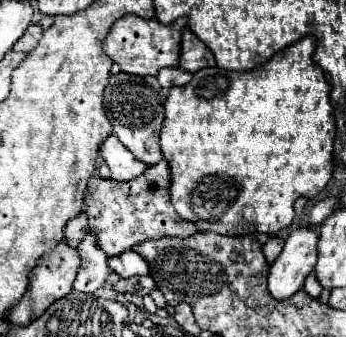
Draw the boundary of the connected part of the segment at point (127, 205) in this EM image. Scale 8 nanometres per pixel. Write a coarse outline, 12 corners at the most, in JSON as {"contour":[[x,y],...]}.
{"contour":[[163,161],[131,181],[91,177],[71,247],[87,233],[103,253],[191,237],[169,201]]}

